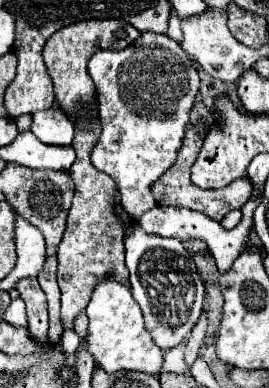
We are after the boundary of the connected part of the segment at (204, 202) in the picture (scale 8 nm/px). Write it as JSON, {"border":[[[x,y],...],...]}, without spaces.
{"border":[[[189,127],[185,137],[183,137],[183,145],[177,153],[177,161],[165,171],[163,177],[159,177],[153,183],[153,197],[157,201],[157,205],[161,207],[185,207],[185,209],[193,209],[199,213],[205,213],[207,217],[211,217],[213,221],[221,221],[229,211],[233,209],[241,209],[243,203],[251,197],[251,181],[247,177],[239,177],[233,183],[227,185],[227,189],[220,190],[203,190],[197,189],[191,181],[189,181],[189,169],[193,165],[193,161],[197,159],[197,153],[201,149],[201,143],[207,135],[207,129],[197,129],[197,127]]]}

